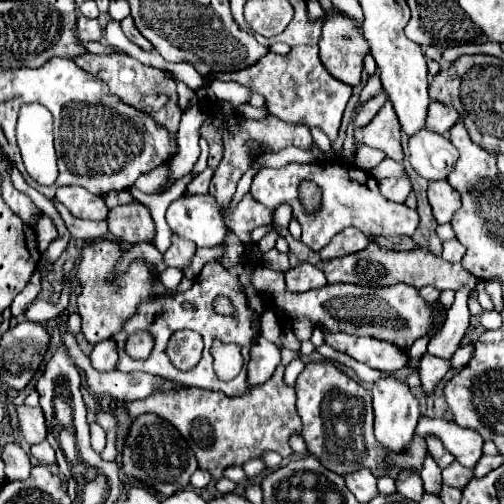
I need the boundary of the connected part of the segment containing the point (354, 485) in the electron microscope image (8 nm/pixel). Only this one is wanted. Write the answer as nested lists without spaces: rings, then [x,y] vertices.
[[[361,468],[357,472],[349,472],[349,476],[343,476],[347,482],[347,488],[355,494],[357,500],[361,502],[369,502],[375,494],[377,494],[377,486],[375,486],[375,476],[371,474],[371,470]]]

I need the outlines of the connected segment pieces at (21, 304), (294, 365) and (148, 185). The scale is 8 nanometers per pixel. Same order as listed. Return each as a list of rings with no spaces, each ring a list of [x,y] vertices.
[[[35,270],[35,272],[31,274],[27,286],[15,296],[15,300],[13,300],[13,304],[11,304],[11,312],[13,312],[13,316],[19,316],[21,312],[25,312],[25,308],[37,298],[39,290],[41,290],[41,272]]]
[[[295,358],[291,364],[287,364],[285,368],[285,384],[295,386],[297,376],[303,372],[303,368],[305,368],[305,362],[301,358]]]
[[[159,166],[159,168],[147,172],[145,176],[137,178],[137,182],[135,182],[133,186],[135,186],[137,190],[141,190],[141,192],[149,192],[149,194],[153,194],[153,192],[159,190],[159,186],[165,182],[167,176],[169,176],[169,168],[167,168],[167,166]]]

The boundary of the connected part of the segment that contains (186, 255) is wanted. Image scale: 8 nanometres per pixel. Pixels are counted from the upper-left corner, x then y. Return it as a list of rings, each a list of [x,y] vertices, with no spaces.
[[[173,236],[173,244],[171,248],[163,254],[163,260],[167,266],[173,266],[173,268],[179,268],[179,270],[185,270],[191,266],[191,260],[195,256],[195,250],[197,246],[189,240],[183,240],[179,236]]]

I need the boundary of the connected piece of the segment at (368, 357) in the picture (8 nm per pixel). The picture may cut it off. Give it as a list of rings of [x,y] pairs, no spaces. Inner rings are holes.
[[[325,334],[325,342],[339,352],[347,352],[351,358],[365,362],[371,368],[393,372],[407,364],[407,354],[389,342],[375,338],[359,338],[349,334]]]

